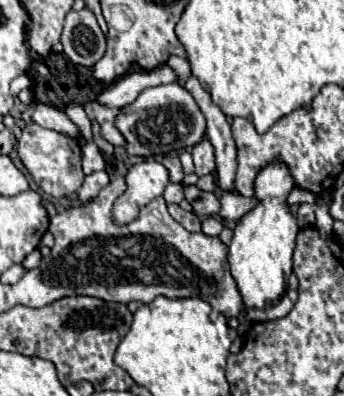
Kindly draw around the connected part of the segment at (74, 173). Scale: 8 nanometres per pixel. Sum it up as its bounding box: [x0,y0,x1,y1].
[17,123,85,197]

